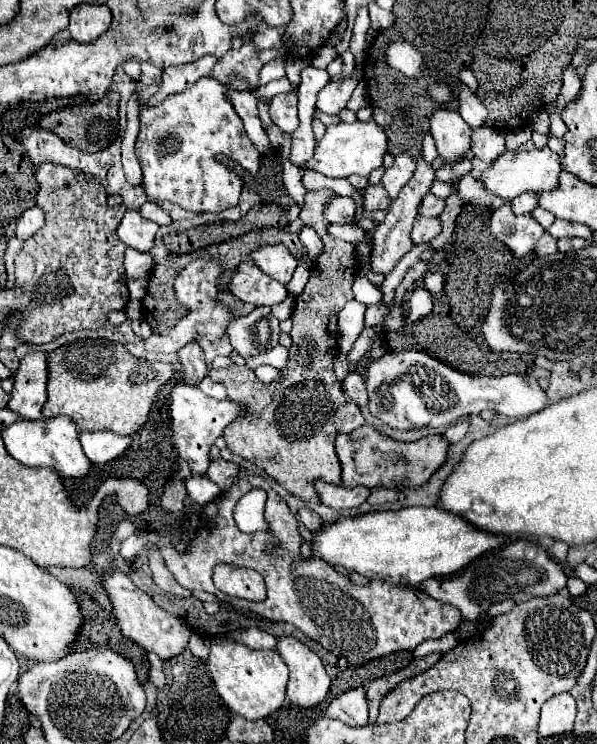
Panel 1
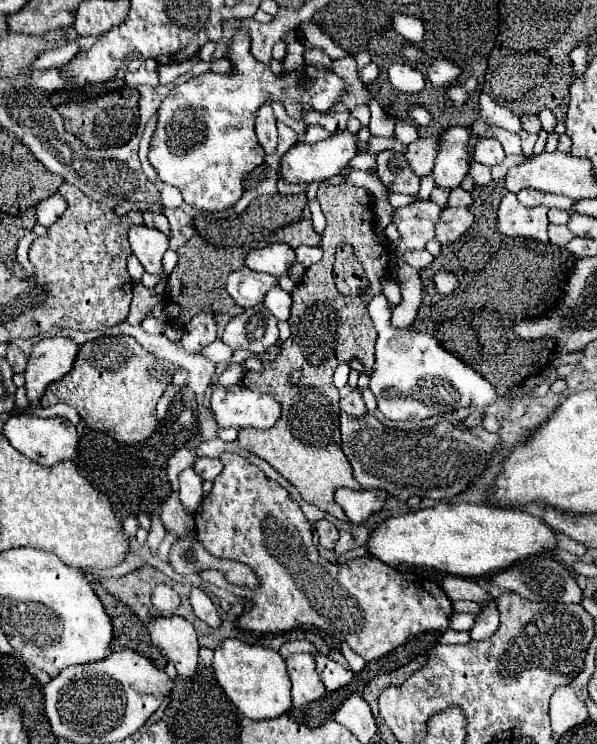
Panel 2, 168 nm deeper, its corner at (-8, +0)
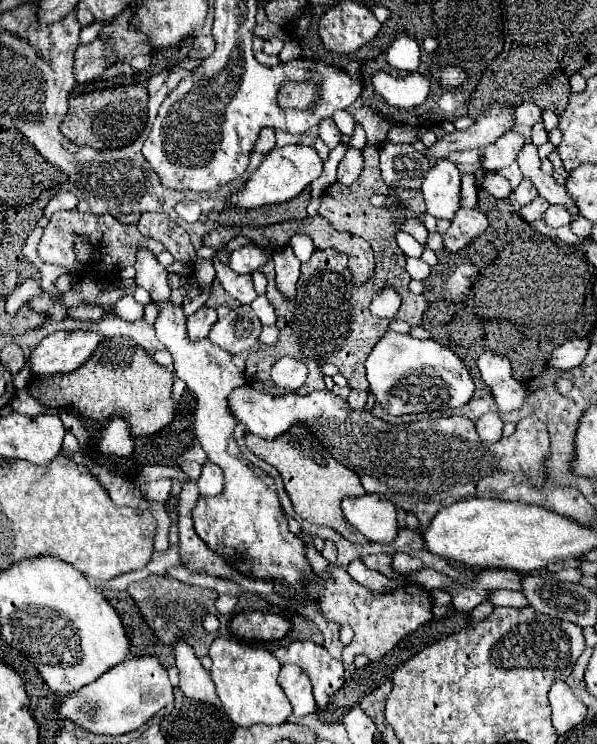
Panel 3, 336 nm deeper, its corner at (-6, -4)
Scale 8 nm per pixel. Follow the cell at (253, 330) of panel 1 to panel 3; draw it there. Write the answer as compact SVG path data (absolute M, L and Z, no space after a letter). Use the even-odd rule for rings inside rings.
M237 306L213 324L207 338L229 354L237 354L241 350L249 350L259 340L259 334L261 322L251 306Z

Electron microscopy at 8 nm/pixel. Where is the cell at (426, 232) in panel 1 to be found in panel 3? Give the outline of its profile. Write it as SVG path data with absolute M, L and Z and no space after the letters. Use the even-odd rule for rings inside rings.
M459 208L447 234L443 236L445 248L451 252L459 252L465 248L475 236L483 234L489 226L487 214L479 208Z

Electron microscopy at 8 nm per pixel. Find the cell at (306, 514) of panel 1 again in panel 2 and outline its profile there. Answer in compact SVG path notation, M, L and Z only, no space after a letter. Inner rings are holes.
M319 520L319 522L315 522L315 532L319 534L321 546L325 546L325 548L329 548L329 550L335 548L335 542L337 542L337 538L339 538L339 532L337 532L337 528L335 528L333 522L329 522L329 520Z

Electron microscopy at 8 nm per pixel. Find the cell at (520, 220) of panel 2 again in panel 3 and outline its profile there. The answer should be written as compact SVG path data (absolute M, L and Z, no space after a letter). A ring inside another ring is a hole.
M537 196L531 204L527 204L527 206L521 208L521 216L523 216L523 220L527 220L527 222L537 220L537 218L543 216L543 212L547 210L547 206L549 206L547 200L543 200L543 196Z

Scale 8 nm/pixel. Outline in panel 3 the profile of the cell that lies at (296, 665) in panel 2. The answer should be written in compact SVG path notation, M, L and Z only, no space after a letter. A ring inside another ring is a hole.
M295 664L281 666L279 686L285 692L285 696L289 698L291 706L293 706L293 716L301 718L301 716L307 716L307 714L315 712L311 682L299 666L295 666Z

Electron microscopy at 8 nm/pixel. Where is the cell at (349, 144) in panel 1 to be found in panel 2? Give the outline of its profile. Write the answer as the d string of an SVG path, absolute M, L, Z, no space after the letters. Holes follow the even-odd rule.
M343 130L337 132L333 136L329 136L323 142L317 144L305 144L305 142L297 142L297 146L293 146L283 158L281 158L281 176L289 182L289 184L303 184L303 182L315 182L315 180L323 180L329 176L339 174L343 168L349 168L349 162L359 154L357 148L357 134Z

